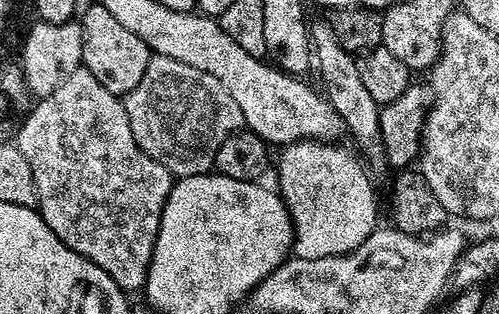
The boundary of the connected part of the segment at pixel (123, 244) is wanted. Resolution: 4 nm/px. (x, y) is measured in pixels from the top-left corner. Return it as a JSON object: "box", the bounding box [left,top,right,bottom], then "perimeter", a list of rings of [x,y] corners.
{"box":[16,67,172,292],"perimeter":[[[77,67],[58,88],[41,96],[29,108],[16,132],[16,146],[28,157],[28,165],[32,165],[38,194],[36,210],[48,229],[52,229],[68,249],[100,265],[123,291],[141,292],[146,285],[172,176],[167,167],[140,149],[128,121],[125,102],[108,93],[86,67]]]}

